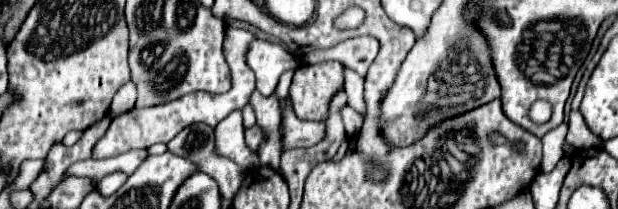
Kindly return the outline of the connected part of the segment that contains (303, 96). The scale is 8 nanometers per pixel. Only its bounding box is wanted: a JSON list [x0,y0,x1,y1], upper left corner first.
[290,62,344,120]

